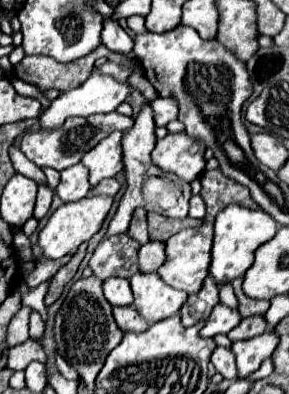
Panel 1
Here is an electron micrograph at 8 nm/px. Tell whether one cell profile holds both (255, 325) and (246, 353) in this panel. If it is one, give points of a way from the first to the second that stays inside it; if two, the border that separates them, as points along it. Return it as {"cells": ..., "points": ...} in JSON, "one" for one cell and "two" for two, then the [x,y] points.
{"cells":"two","points":[[232,342],[258,337],[259,335],[266,333],[268,330]]}

